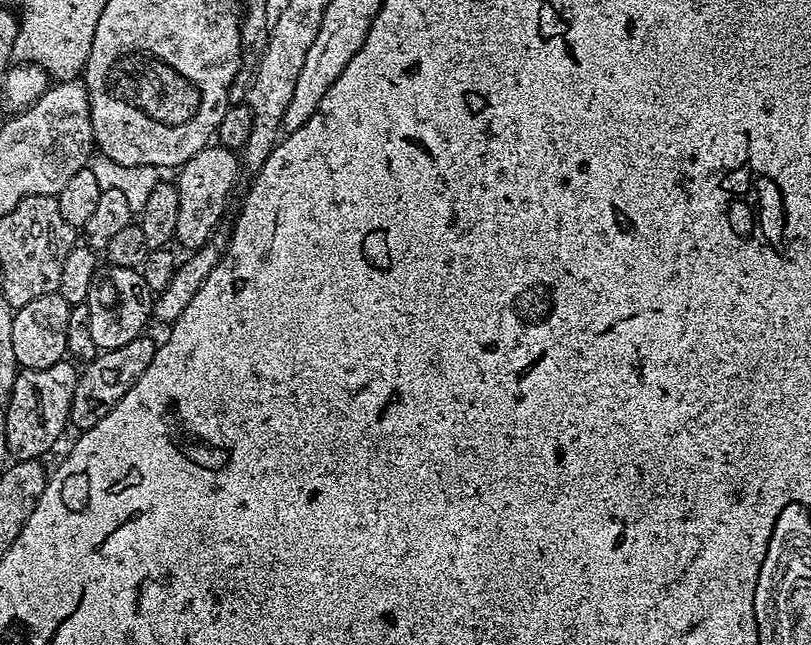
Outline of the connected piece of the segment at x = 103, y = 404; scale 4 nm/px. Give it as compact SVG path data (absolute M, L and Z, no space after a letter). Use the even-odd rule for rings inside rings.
M145 334L134 338L134 342L126 342L126 346L118 346L109 352L101 351L94 359L83 365L82 371L77 375L74 386L74 398L70 402L70 414L68 415L71 427L83 430L90 426L98 426L110 410L114 410L116 403L146 374L146 366L154 362L154 354L158 347L157 341Z

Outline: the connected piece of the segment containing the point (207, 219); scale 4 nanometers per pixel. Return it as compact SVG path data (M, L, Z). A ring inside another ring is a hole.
M209 146L198 150L194 158L187 160L185 164L180 165L178 175L180 177L174 180L178 190L178 226L176 227L175 243L181 244L187 250L203 248L205 242L212 237L218 225L225 219L224 211L228 208L228 199L232 196L232 191L236 188L236 183L240 180L242 173L242 160L233 149L221 148L219 146Z

